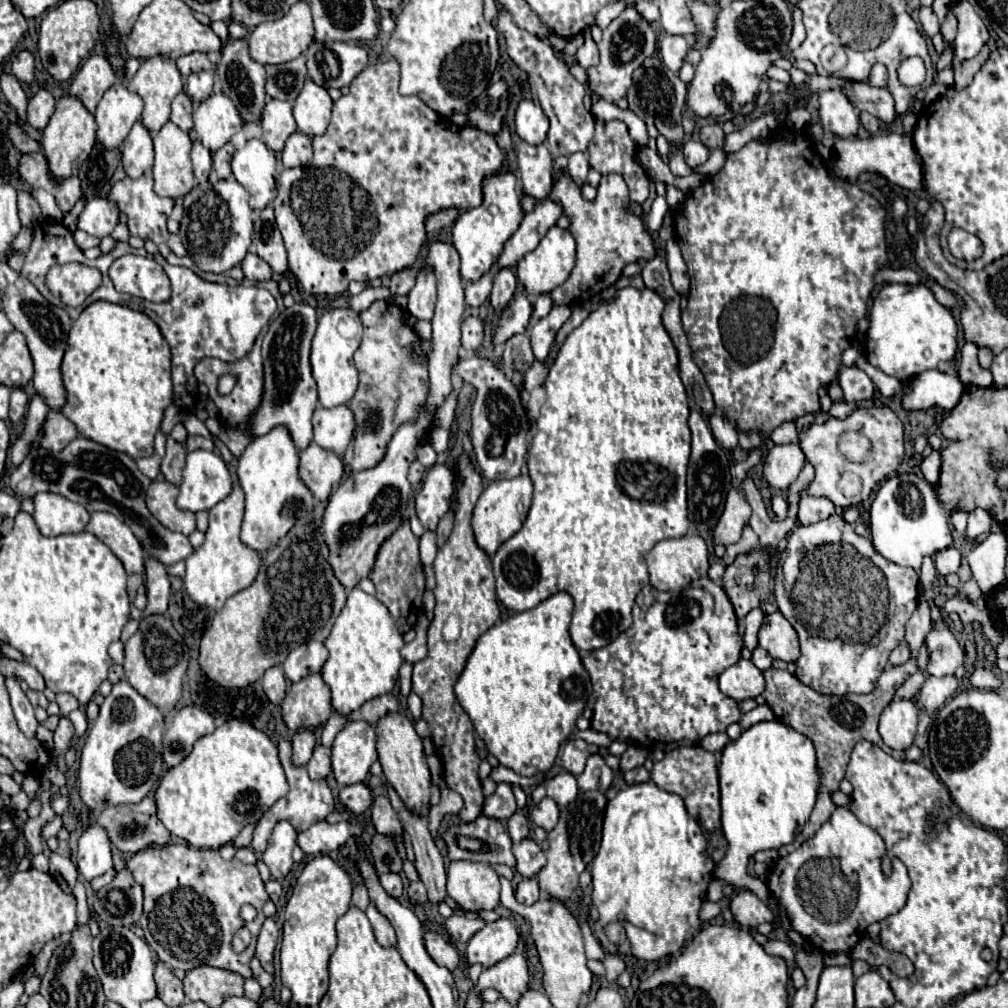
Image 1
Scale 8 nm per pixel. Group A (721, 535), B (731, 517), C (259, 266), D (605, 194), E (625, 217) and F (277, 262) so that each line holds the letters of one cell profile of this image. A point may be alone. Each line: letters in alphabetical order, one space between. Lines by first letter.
A B
C
D E
F

